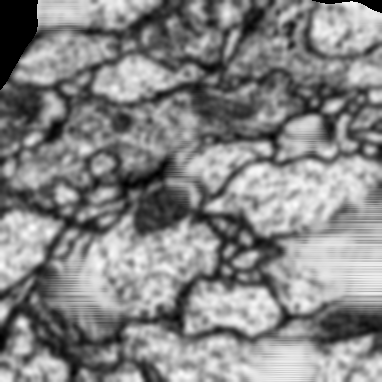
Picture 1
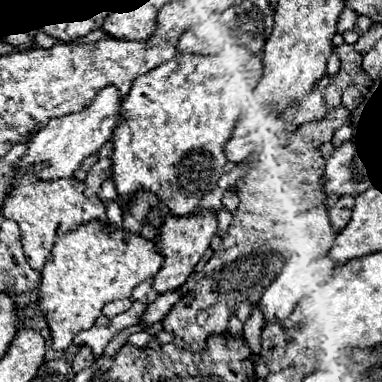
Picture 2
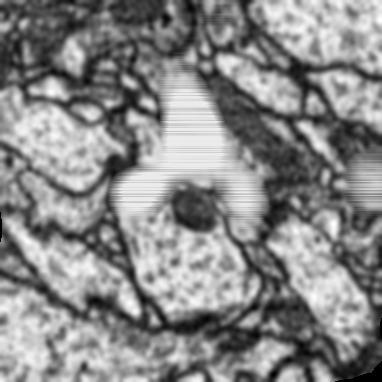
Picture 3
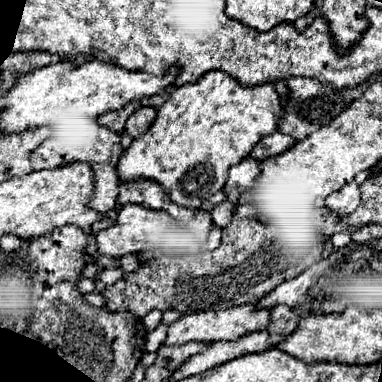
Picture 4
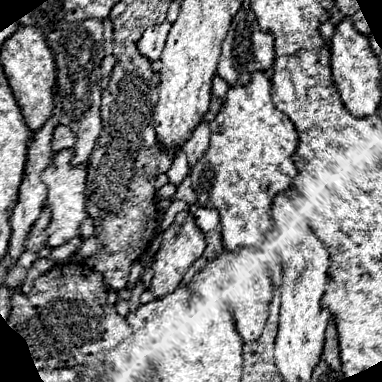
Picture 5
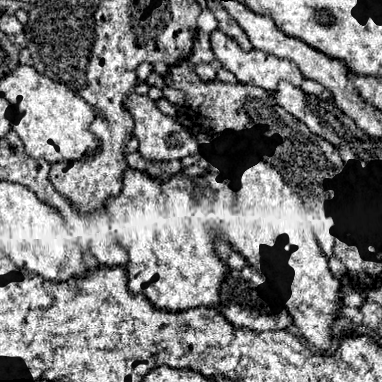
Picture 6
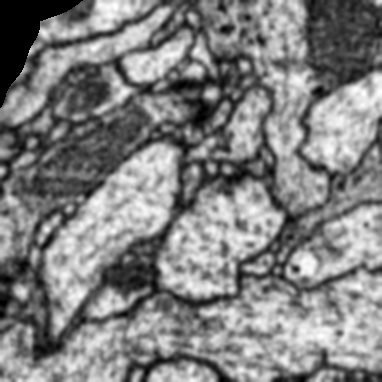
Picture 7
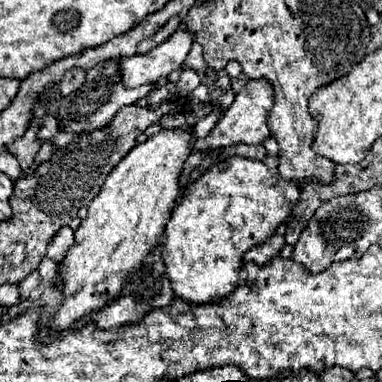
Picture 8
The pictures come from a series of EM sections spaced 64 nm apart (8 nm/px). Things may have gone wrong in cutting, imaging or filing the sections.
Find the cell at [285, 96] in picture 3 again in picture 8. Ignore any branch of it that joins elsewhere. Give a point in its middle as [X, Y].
[144, 70]

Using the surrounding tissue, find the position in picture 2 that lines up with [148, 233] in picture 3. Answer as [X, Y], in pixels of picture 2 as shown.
[143, 164]

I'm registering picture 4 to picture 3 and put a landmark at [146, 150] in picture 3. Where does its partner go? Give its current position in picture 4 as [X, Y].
[131, 220]

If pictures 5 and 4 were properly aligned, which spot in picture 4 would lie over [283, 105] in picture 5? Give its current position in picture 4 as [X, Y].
[242, 80]

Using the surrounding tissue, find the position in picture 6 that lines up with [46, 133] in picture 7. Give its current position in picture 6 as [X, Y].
[351, 147]

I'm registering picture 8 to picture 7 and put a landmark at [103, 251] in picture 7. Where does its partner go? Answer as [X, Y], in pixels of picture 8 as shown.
[106, 264]

